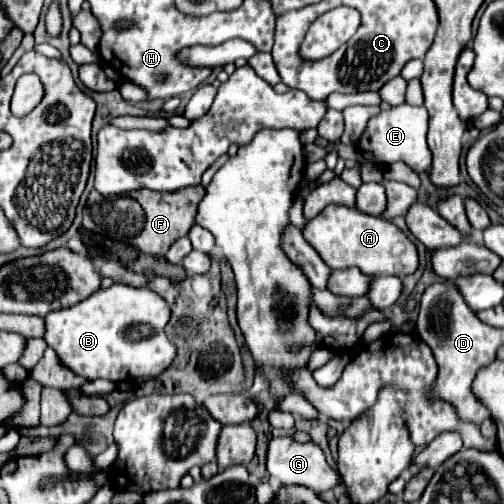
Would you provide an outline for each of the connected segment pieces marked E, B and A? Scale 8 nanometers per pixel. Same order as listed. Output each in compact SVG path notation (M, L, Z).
M403 103L399 107L393 107L391 111L383 111L373 117L365 129L363 137L369 145L367 151L371 151L379 163L403 161L415 173L425 173L431 167L431 151L427 147L427 123L429 117L425 107L413 107L409 103Z
M113 283L75 307L51 311L45 317L45 341L57 351L61 363L77 375L89 381L109 379L123 383L143 375L161 375L173 363L177 347L165 333L169 319L171 309L167 301L151 289Z
M327 205L315 219L307 223L303 237L313 245L313 249L333 271L359 267L363 273L375 273L375 275L387 273L405 277L415 273L415 269L419 267L417 247L393 221L367 215L355 207Z

